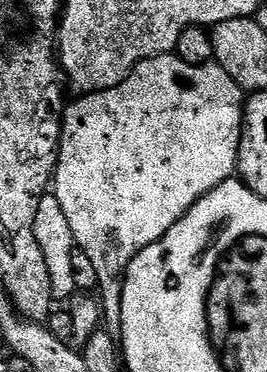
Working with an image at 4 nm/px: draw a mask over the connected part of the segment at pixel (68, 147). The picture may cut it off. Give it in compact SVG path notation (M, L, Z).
M168 54L154 56L145 62L141 62L117 86L109 90L83 94L78 97L76 104L68 103L63 113L63 133L59 139L59 161L55 167L55 179L53 181L53 195L61 204L61 211L69 222L69 230L73 230L75 246L93 262L97 269L98 299L103 310L103 324L106 331L112 334L121 333L121 294L123 293L123 277L127 274L127 267L153 242L157 242L164 236L175 223L196 203L202 196L209 194L221 182L232 179L236 175L239 162L239 139L243 133L243 106L245 103L244 89L239 87L220 64L214 62L193 66L185 62L180 56Z

